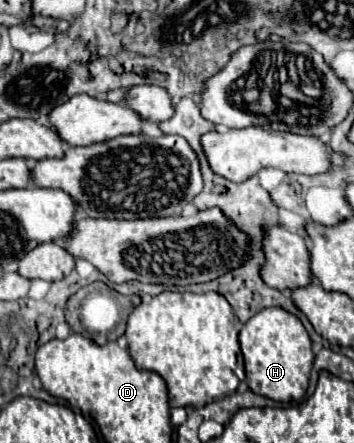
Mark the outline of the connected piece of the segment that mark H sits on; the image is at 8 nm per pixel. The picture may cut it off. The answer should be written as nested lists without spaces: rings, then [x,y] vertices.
[[[265,308],[257,312],[243,324],[239,344],[245,360],[245,380],[255,394],[282,403],[298,402],[305,396],[315,356],[311,350],[311,338],[295,314],[283,308]]]

